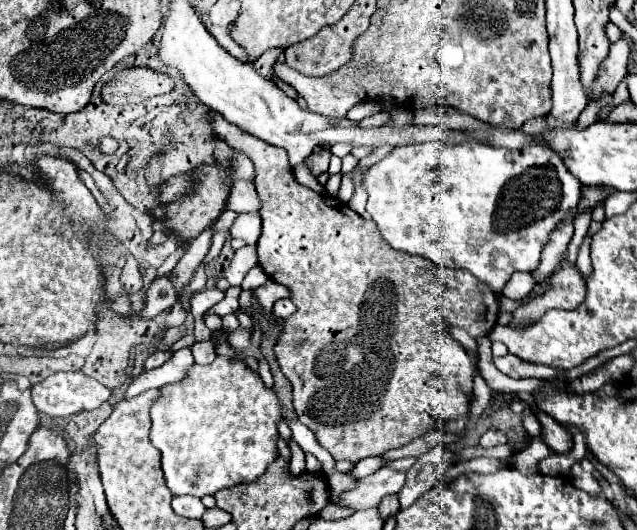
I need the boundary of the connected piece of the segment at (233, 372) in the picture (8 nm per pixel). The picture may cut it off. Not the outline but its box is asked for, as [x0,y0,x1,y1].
[151,356,281,498]

